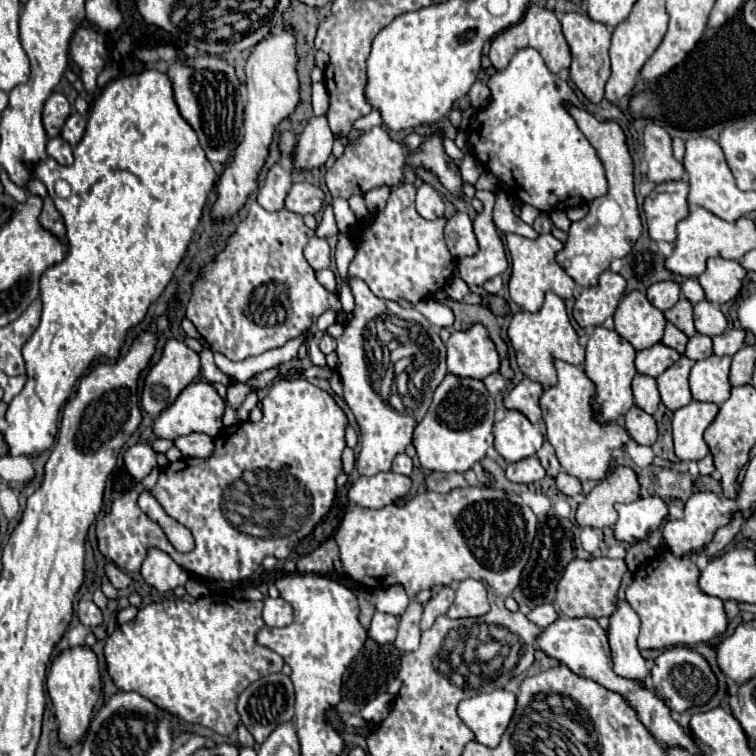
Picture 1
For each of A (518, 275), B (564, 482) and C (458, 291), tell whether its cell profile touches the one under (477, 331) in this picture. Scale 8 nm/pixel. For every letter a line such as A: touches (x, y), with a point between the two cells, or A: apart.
A: apart
B: apart
C: apart

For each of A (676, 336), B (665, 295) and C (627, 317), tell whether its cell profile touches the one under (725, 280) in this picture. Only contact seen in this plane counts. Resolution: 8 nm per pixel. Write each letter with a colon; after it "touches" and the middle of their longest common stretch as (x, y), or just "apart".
A: apart
B: apart
C: apart

